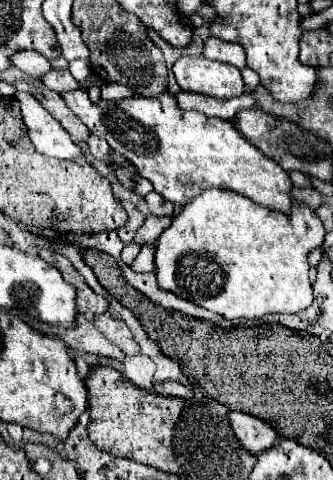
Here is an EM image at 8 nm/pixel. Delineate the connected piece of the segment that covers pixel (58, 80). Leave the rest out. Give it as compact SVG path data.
M52 69L50 73L46 73L46 75L42 77L42 83L44 83L48 89L56 91L56 93L74 91L74 89L80 87L78 81L70 75L70 71L58 71L58 69Z

